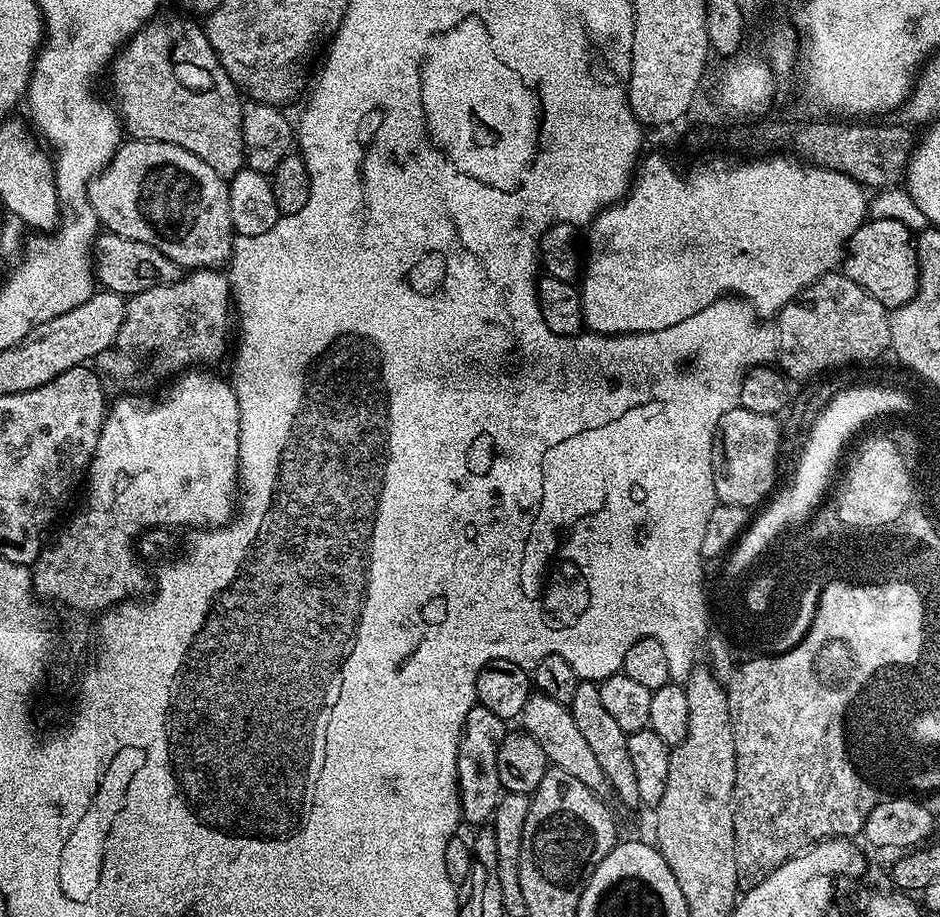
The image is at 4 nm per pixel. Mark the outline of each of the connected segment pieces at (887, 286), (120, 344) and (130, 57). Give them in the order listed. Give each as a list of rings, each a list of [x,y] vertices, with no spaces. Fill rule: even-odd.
[[[865,219],[860,229],[848,239],[842,257],[842,271],[878,302],[901,300],[905,304],[909,298],[914,298],[920,281],[913,229],[893,220]]]
[[[215,268],[192,270],[181,275],[178,282],[154,286],[154,290],[142,290],[137,296],[131,297],[116,337],[98,357],[101,377],[120,392],[144,392],[159,380],[171,381],[197,366],[208,366],[211,360],[218,359],[228,340],[228,312],[230,316],[230,280],[222,273]]]
[[[153,16],[116,53],[111,72],[115,107],[133,137],[182,146],[225,178],[245,167],[242,93],[218,62],[199,23],[184,16]]]

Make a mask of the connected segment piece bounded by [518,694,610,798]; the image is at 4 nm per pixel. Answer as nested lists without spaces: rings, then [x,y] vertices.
[[[533,694],[526,702],[526,706],[522,710],[522,714],[518,717],[523,731],[530,734],[530,738],[534,738],[534,742],[538,742],[538,746],[542,746],[542,751],[546,753],[549,765],[558,770],[566,770],[566,774],[579,778],[586,786],[590,786],[590,790],[594,790],[602,798],[609,795],[608,779],[606,774],[602,774],[602,766],[598,766],[598,758],[594,758],[594,750],[590,750],[586,737],[582,735],[582,730],[578,730],[578,722],[574,722],[572,710],[569,705],[562,702],[554,702],[554,698],[548,698],[541,694]]]

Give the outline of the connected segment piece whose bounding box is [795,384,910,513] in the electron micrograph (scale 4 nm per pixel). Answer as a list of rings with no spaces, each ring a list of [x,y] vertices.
[[[856,384],[840,391],[831,399],[830,405],[826,406],[822,414],[818,416],[818,421],[812,424],[804,442],[806,444],[802,456],[795,467],[800,471],[798,494],[796,494],[798,496],[798,509],[807,509],[810,513],[815,513],[819,509],[825,494],[831,487],[830,478],[846,442],[860,426],[868,423],[872,416],[886,418],[886,410],[898,410],[898,408],[906,410],[906,406],[910,406],[910,402],[904,400],[904,393],[905,389],[899,387],[859,386]]]

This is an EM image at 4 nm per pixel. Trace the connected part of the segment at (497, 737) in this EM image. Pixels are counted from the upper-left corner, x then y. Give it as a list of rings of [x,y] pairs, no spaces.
[[[479,706],[466,714],[466,722],[462,726],[458,758],[456,759],[456,781],[460,787],[460,815],[463,823],[484,826],[491,821],[502,795],[498,778],[498,746],[502,746],[502,738],[506,734],[506,722]]]

